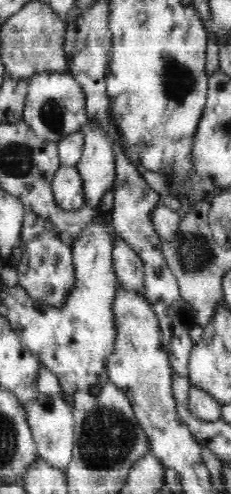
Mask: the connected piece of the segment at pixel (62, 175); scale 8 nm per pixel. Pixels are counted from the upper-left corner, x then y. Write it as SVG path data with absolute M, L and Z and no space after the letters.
M64 166L56 171L51 182L55 204L63 212L78 212L85 206L85 190L79 170Z

